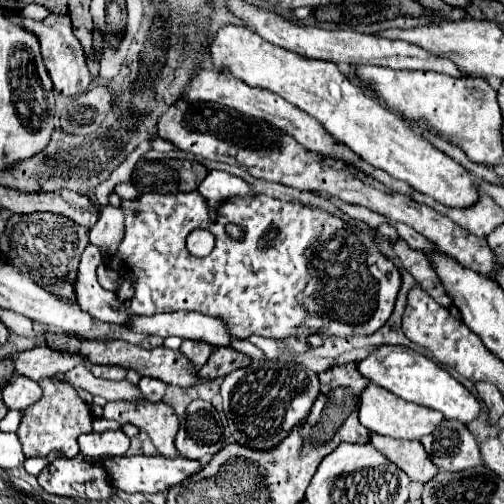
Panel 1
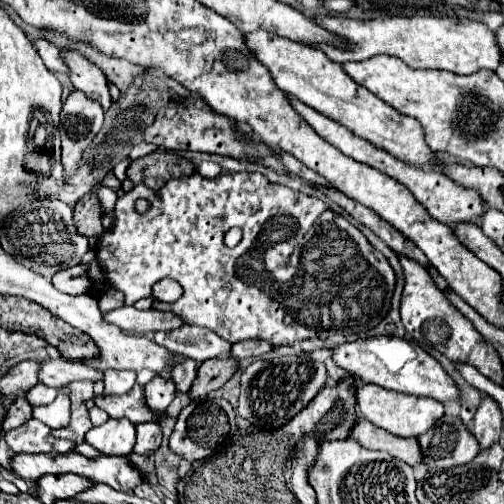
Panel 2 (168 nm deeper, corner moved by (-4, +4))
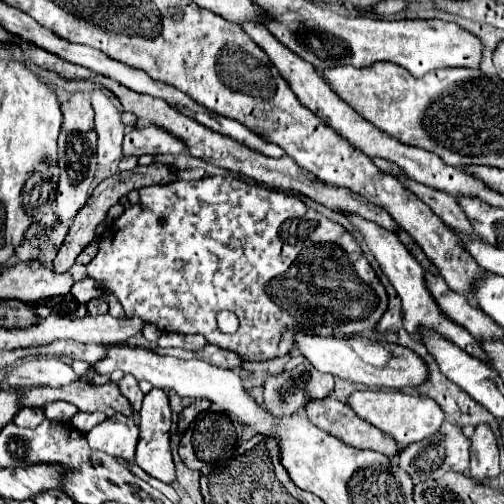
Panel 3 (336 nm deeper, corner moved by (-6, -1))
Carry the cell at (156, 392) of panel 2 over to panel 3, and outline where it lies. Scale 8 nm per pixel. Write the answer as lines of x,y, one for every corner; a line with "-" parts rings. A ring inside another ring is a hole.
152,389
146,393
142,409
140,409
140,443
136,449
136,463
154,479
162,483
174,483
176,481
176,469
172,463
172,453
170,453
170,407
168,407
168,397
162,389

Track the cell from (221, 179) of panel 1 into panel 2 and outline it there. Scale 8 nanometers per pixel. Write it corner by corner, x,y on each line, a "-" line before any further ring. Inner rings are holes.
202,162
196,172
202,174
202,176
206,176
206,178
218,178
218,176
222,176
224,170
218,164
214,164
214,162

